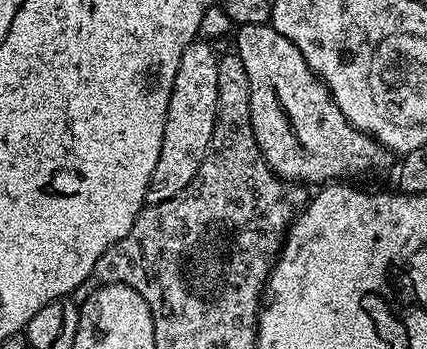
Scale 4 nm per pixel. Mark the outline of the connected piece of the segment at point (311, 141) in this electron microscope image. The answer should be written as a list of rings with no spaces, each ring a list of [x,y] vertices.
[[[240,24],[237,25],[236,32],[236,55],[240,62],[244,62],[244,70],[248,74],[252,130],[258,149],[275,176],[286,182],[301,182],[306,186],[322,186],[327,182],[354,182],[357,181],[357,176],[362,176],[385,162],[386,156],[388,157],[387,149],[373,136],[351,126],[344,118],[340,106],[336,106],[326,83],[310,69],[308,62],[304,62],[301,50],[288,42],[284,34],[277,32],[273,24]]]

